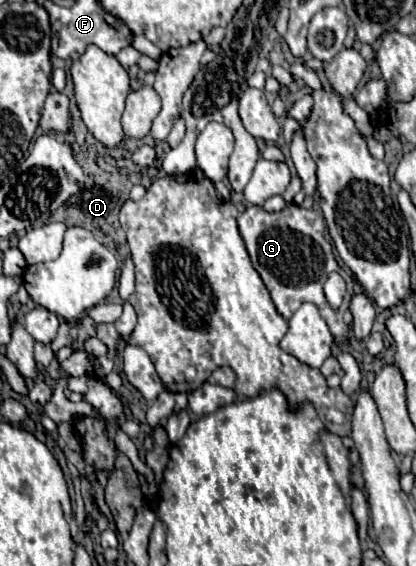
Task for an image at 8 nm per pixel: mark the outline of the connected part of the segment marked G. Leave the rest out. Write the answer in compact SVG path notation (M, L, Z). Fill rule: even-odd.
M294 203L288 205L280 213L266 213L258 205L248 205L244 209L244 213L238 215L238 229L244 239L246 251L252 259L252 265L260 273L264 285L268 287L278 313L284 319L290 319L292 313L304 301L310 301L318 307L320 317L328 323L336 343L340 343L348 333L348 325L344 323L342 315L344 315L344 309L350 305L354 279L350 273L340 269L340 265L334 259L332 245L324 237L324 229L326 229L324 217L320 213L316 213L314 209L300 209ZM332 271L340 273L348 283L348 293L346 293L340 309L332 309L322 291L322 283L326 281L328 273L332 273Z

